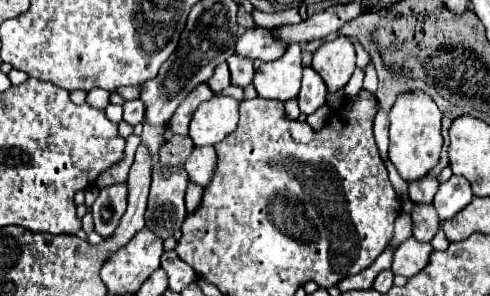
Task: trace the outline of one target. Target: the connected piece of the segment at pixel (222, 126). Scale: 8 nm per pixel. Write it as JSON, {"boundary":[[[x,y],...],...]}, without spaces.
{"boundary":[[[215,94],[209,102],[203,102],[191,120],[189,136],[195,146],[215,146],[237,128],[239,102],[233,96]]]}

